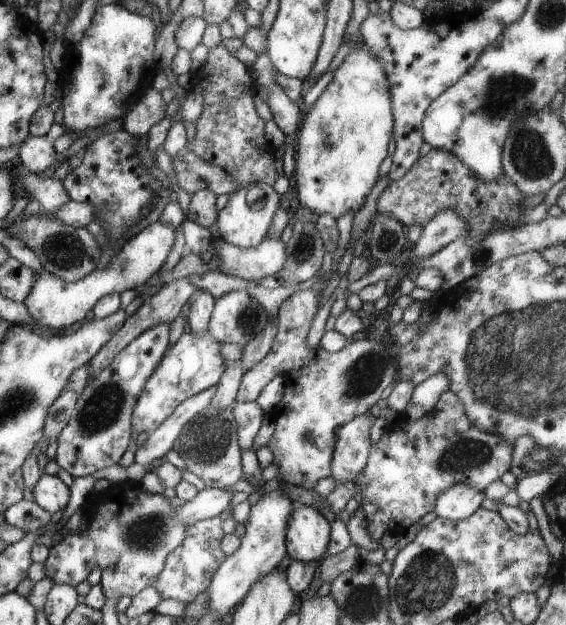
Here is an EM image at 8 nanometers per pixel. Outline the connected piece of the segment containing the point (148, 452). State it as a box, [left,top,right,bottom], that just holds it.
[134,383,219,465]

